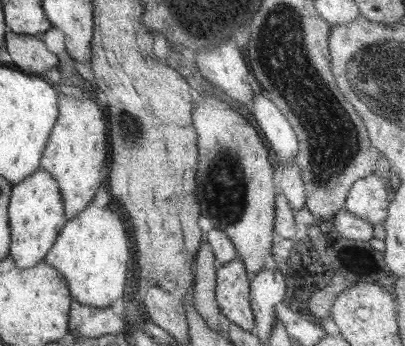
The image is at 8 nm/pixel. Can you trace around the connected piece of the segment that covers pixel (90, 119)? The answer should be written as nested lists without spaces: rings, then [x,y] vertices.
[[[59,91],[58,109],[57,122],[51,130],[40,168],[55,178],[63,198],[65,216],[71,219],[87,208],[87,204],[95,197],[95,191],[105,184],[110,161],[110,152],[107,149],[107,118],[103,118],[105,106],[101,106],[96,96],[87,91],[83,91],[82,101],[67,97]]]

